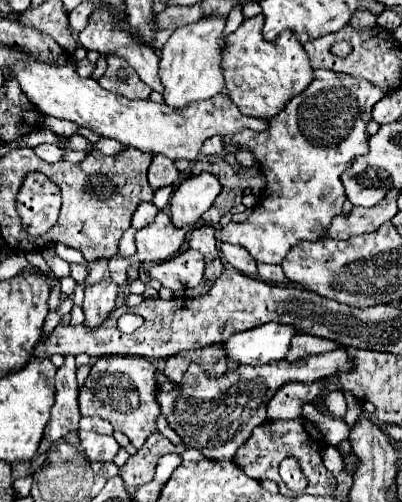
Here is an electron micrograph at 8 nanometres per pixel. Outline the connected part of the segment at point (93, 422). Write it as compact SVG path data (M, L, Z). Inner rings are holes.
M84 416L80 420L80 428L82 430L92 430L92 432L98 432L98 434L112 434L114 432L114 428L98 416Z

